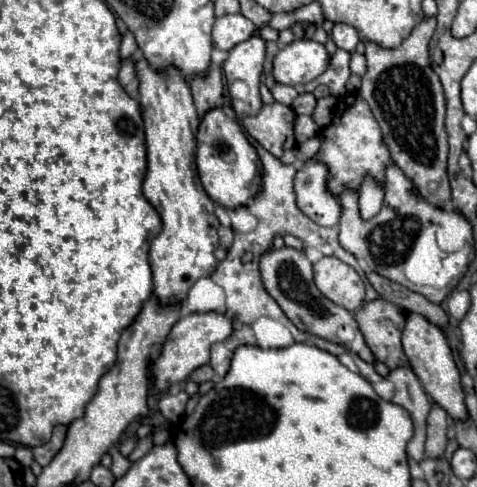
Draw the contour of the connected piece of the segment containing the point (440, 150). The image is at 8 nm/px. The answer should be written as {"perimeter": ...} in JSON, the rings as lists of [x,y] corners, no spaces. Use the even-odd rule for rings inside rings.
{"perimeter":[[[426,16],[398,48],[386,50],[376,46],[374,42],[368,42],[364,52],[368,70],[362,76],[360,96],[370,104],[372,114],[382,128],[384,144],[388,146],[396,166],[400,166],[402,172],[412,178],[412,182],[428,202],[442,206],[450,200],[450,186],[446,176],[448,140],[444,130],[446,100],[442,84],[432,70],[428,56],[428,42],[434,34],[434,28],[436,18]],[[430,182],[436,182],[438,190],[430,192]]]}

